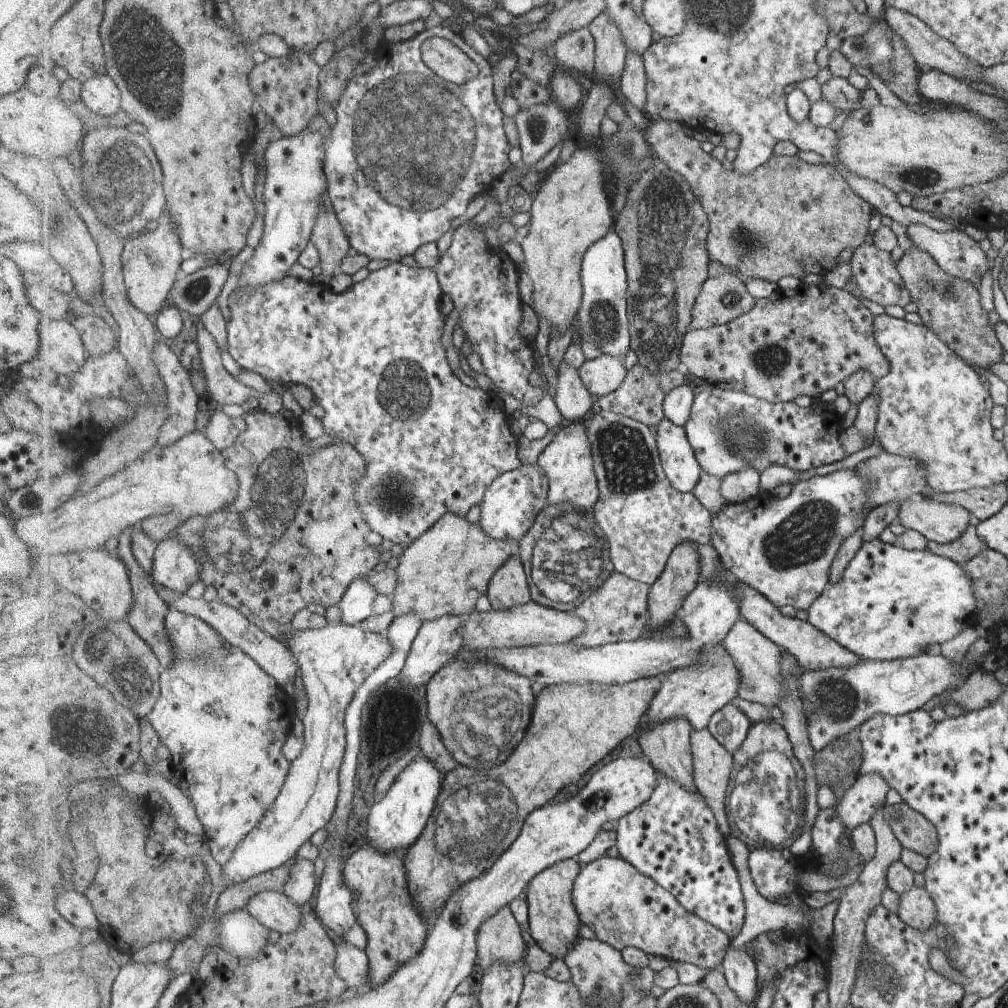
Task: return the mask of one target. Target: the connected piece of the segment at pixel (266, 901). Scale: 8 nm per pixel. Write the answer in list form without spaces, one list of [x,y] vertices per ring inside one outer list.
[[[264,890],[249,900],[246,908],[269,930],[281,935],[294,933],[302,925],[304,913],[285,892]]]

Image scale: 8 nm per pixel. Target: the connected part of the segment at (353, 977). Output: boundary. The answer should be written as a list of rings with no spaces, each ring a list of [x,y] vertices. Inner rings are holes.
[[[336,939],[336,947],[338,948],[336,971],[346,982],[347,987],[351,986],[362,991],[370,979],[368,954],[342,939]]]

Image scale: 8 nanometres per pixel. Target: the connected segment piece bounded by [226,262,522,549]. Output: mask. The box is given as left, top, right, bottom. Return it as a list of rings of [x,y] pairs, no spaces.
[[[399,262],[391,263],[377,271],[371,270],[365,280],[355,283],[346,293],[336,293],[330,286],[318,281],[307,284],[303,280],[289,276],[273,283],[264,284],[263,287],[255,287],[247,294],[243,291],[232,291],[228,299],[230,318],[226,323],[227,345],[232,358],[243,369],[258,372],[269,382],[291,386],[301,384],[314,392],[313,397],[316,398],[316,404],[319,404],[324,410],[324,416],[320,419],[323,433],[336,440],[350,441],[367,461],[368,473],[357,487],[356,498],[364,510],[368,523],[385,540],[401,544],[404,549],[424,535],[447,512],[465,516],[473,506],[481,505],[484,494],[498,476],[522,466],[521,460],[519,460],[517,437],[513,436],[513,432],[511,432],[509,414],[501,406],[499,395],[481,390],[477,386],[469,388],[453,374],[453,370],[447,362],[447,354],[441,346],[445,316],[440,306],[444,298],[445,290],[436,269],[426,269],[419,264],[417,267],[409,266]]]

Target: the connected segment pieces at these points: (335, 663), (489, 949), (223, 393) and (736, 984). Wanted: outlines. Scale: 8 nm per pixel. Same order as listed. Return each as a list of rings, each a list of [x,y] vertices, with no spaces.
[[[340,623],[339,625],[328,624],[325,628],[320,629],[311,629],[311,630],[299,630],[293,628],[290,637],[288,638],[288,648],[297,664],[300,666],[300,670],[302,671],[302,682],[305,684],[307,696],[308,696],[308,708],[307,712],[304,716],[304,725],[305,732],[304,737],[306,738],[306,747],[303,751],[303,754],[296,758],[292,762],[292,767],[290,773],[288,774],[287,782],[283,787],[283,790],[280,792],[279,798],[277,798],[276,802],[273,803],[273,806],[267,811],[267,814],[264,816],[264,819],[259,823],[257,828],[254,828],[249,834],[248,837],[239,845],[239,848],[234,852],[232,859],[229,861],[229,864],[226,864],[223,867],[223,875],[229,879],[229,884],[225,888],[229,888],[229,886],[235,886],[235,884],[240,882],[245,882],[245,880],[249,880],[254,876],[260,875],[261,873],[267,873],[274,868],[280,867],[285,864],[285,862],[289,862],[291,860],[296,859],[296,854],[299,852],[299,848],[319,830],[319,828],[323,828],[329,820],[333,818],[336,813],[336,808],[338,806],[338,798],[340,795],[340,770],[342,764],[344,763],[344,756],[346,753],[346,746],[348,745],[348,730],[346,729],[346,712],[349,708],[349,705],[353,702],[357,691],[360,690],[361,685],[365,684],[365,681],[375,672],[391,655],[394,651],[394,646],[392,642],[389,640],[388,636],[383,637],[380,633],[370,632],[367,629],[361,629],[360,624],[348,625],[345,623]]]
[[[510,905],[504,906],[481,926],[478,954],[483,972],[497,961],[523,961],[526,951],[523,930]]]
[[[205,326],[197,330],[197,346],[209,396],[217,402],[218,408],[235,403],[240,406],[247,402],[248,396],[251,398],[255,394],[255,389],[239,382],[225,370],[225,360],[221,360],[218,342]]]
[[[729,947],[721,965],[729,986],[741,1000],[754,1006],[761,992],[755,958],[746,948]]]

